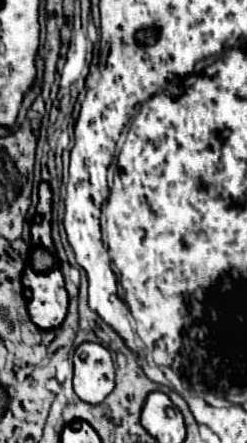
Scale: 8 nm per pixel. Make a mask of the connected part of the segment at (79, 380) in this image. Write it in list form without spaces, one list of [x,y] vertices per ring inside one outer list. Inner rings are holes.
[[[82,343],[73,355],[73,388],[86,403],[102,403],[114,389],[110,351],[98,343]]]

